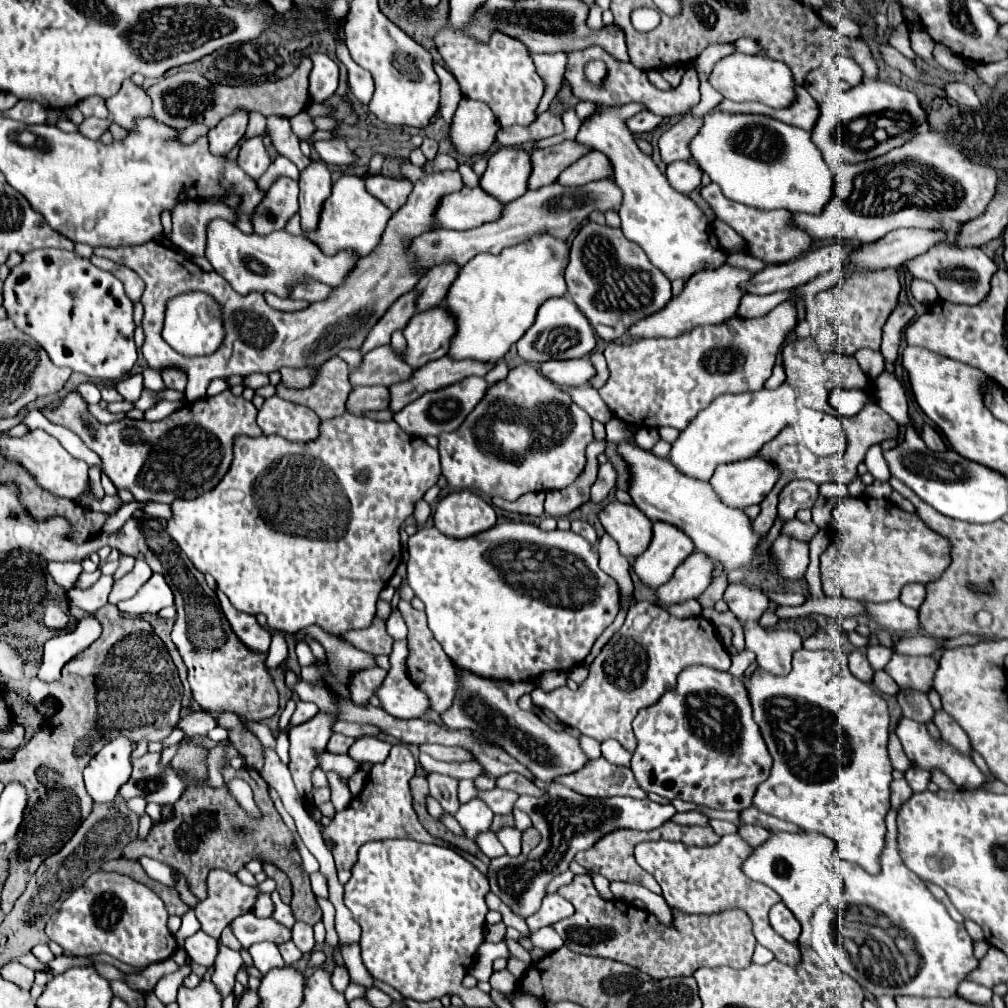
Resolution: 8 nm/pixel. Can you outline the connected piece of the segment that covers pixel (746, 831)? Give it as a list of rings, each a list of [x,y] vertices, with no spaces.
[[[750,824],[740,826],[740,828],[738,828],[738,834],[740,834],[742,838],[746,838],[748,844],[754,846],[754,848],[760,846],[760,844],[764,844],[764,842],[770,838],[770,832],[768,832],[768,830],[758,828],[758,826],[750,826]]]

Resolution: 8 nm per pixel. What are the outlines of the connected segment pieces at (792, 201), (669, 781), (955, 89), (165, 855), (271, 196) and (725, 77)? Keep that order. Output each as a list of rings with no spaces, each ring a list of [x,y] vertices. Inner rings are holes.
[[[710,112],[704,116],[698,134],[690,140],[692,158],[698,162],[700,170],[716,182],[722,192],[736,202],[754,206],[754,208],[784,208],[790,212],[810,212],[818,214],[830,202],[834,192],[832,172],[826,166],[820,150],[810,138],[810,132],[784,124],[772,116],[764,114],[728,114],[728,112]]]
[[[694,666],[694,668],[686,668],[686,672],[682,672],[678,676],[678,686],[674,690],[668,690],[656,704],[648,706],[648,708],[642,708],[638,712],[638,716],[634,718],[634,736],[638,740],[638,746],[632,754],[632,760],[630,760],[630,768],[636,776],[636,782],[642,790],[646,792],[656,792],[668,800],[674,800],[674,798],[680,798],[680,800],[686,800],[686,802],[694,802],[698,806],[706,806],[706,808],[712,808],[712,810],[746,810],[752,806],[752,798],[756,794],[756,788],[770,776],[770,768],[772,768],[772,756],[762,740],[762,734],[758,730],[758,724],[752,720],[752,712],[750,712],[750,700],[748,700],[748,692],[746,692],[746,686],[740,678],[734,678],[730,676],[728,672],[714,672],[710,668],[702,668],[702,666]]]
[[[952,82],[952,84],[946,84],[946,96],[950,96],[952,100],[956,100],[958,104],[962,106],[970,106],[970,108],[980,108],[980,100],[976,96],[976,92],[962,84],[962,82]]]
[[[250,768],[236,770],[236,778],[248,782],[250,788],[254,790],[254,800],[262,812],[262,818],[246,816],[244,820],[240,820],[238,816],[240,816],[242,808],[238,806],[236,798],[228,792],[226,786],[218,788],[218,790],[190,786],[186,790],[186,796],[182,796],[182,800],[178,800],[174,804],[174,810],[176,810],[174,820],[152,826],[148,840],[140,840],[140,838],[132,840],[126,846],[124,858],[138,860],[140,856],[150,856],[154,860],[160,860],[164,864],[178,868],[188,878],[188,884],[198,898],[206,898],[206,878],[208,878],[208,872],[214,868],[222,868],[222,870],[236,874],[250,860],[272,862],[280,870],[284,870],[292,882],[294,896],[292,896],[290,906],[294,910],[296,920],[304,920],[314,926],[318,920],[322,920],[322,910],[310,888],[308,872],[302,868],[302,858],[296,850],[294,834],[288,830],[288,826],[284,824],[282,816],[278,814],[278,810],[274,808],[274,804],[268,796],[268,784],[256,770],[250,770]],[[244,822],[248,828],[246,834],[250,834],[250,838],[240,836],[236,830],[236,826],[244,826]]]
[[[280,176],[266,190],[266,196],[262,198],[262,202],[254,208],[254,214],[252,214],[250,222],[254,224],[254,232],[260,234],[260,236],[264,236],[264,234],[270,234],[270,232],[276,232],[276,230],[284,230],[286,222],[296,212],[298,212],[298,182],[294,182],[294,180],[286,178],[286,176]]]
[[[734,52],[732,56],[720,60],[708,82],[728,100],[732,102],[762,102],[770,108],[788,108],[794,100],[796,100],[796,82],[794,76],[790,72],[790,68],[784,62],[778,60],[770,60],[764,54],[756,54],[756,56],[748,56],[748,54],[740,54]]]

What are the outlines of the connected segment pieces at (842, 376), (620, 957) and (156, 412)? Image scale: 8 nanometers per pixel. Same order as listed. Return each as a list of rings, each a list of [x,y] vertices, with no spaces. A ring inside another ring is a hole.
[[[810,336],[786,344],[782,350],[782,362],[786,368],[786,380],[790,380],[790,384],[794,384],[798,392],[802,392],[802,396],[806,396],[808,408],[816,408],[822,412],[836,412],[836,408],[832,408],[828,402],[832,388],[836,386],[858,388],[858,390],[870,388],[870,380],[862,372],[854,356],[844,356],[838,352],[820,352]]]
[[[586,874],[574,876],[574,880],[562,888],[558,894],[564,896],[574,908],[574,916],[560,920],[554,928],[564,938],[564,944],[578,954],[590,954],[600,958],[612,958],[642,972],[652,978],[668,976],[692,976],[702,966],[730,966],[748,968],[752,964],[752,954],[756,946],[756,936],[752,932],[752,920],[744,910],[732,908],[716,914],[686,914],[672,910],[672,926],[658,922],[648,910],[636,908],[624,900],[604,900]]]
[[[158,400],[152,408],[148,408],[144,412],[146,420],[164,420],[166,416],[170,416],[172,412],[176,412],[180,406],[180,402],[168,402],[168,400]]]

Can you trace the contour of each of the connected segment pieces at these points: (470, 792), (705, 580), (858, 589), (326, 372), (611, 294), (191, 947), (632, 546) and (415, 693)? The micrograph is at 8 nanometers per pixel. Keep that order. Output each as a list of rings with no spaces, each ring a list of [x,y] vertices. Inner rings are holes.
[[[460,780],[460,786],[458,786],[458,798],[460,802],[468,802],[472,798],[480,798],[488,804],[488,792],[474,792],[474,782],[472,780]]]
[[[694,550],[672,574],[672,578],[658,588],[658,600],[664,604],[676,604],[690,598],[698,598],[712,582],[716,562],[704,552]]]
[[[846,496],[840,498],[836,508],[832,510],[832,526],[834,538],[830,546],[820,556],[820,572],[822,572],[822,590],[826,596],[842,596],[854,600],[868,602],[890,602],[900,596],[902,584],[934,582],[946,566],[950,566],[950,540],[940,536],[938,532],[926,528],[916,514],[904,512],[894,506],[886,498],[870,498],[870,496]]]
[[[336,356],[334,360],[328,360],[320,368],[312,386],[304,390],[295,390],[279,384],[276,386],[275,395],[284,400],[314,408],[314,412],[318,412],[322,420],[338,418],[346,412],[344,404],[352,390],[348,376],[350,376],[348,364]]]
[[[586,222],[576,234],[566,268],[568,296],[590,320],[592,328],[604,342],[624,338],[630,326],[646,316],[662,310],[670,300],[670,282],[652,266],[642,248],[622,236],[622,230]],[[618,264],[626,276],[610,276],[610,268]]]
[[[200,930],[194,936],[186,938],[186,952],[192,962],[210,968],[218,954],[218,940],[210,940],[210,936]]]
[[[612,502],[600,512],[604,530],[618,542],[620,552],[634,560],[646,552],[652,540],[652,520],[632,504]]]
[[[398,640],[390,654],[392,668],[378,688],[376,696],[382,700],[382,708],[398,718],[418,718],[430,710],[430,698],[426,692],[416,688],[404,674],[404,660],[408,654],[408,642]]]

